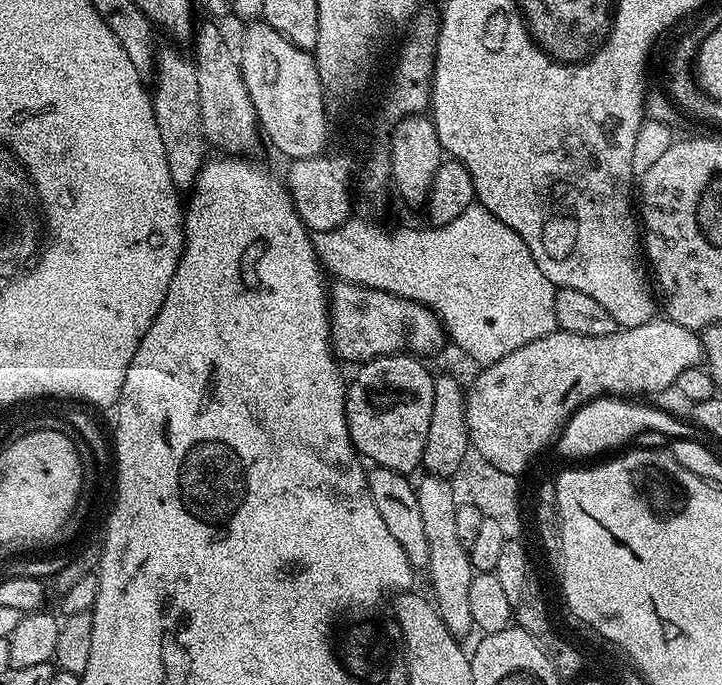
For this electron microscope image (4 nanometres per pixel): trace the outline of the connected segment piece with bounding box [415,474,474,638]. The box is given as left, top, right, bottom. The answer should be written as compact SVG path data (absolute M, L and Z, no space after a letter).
M421 475L419 484L415 485L416 498L418 500L418 511L422 514L422 526L426 526L426 542L430 542L430 558L426 575L432 583L431 599L436 606L436 612L442 618L442 622L448 627L448 633L457 638L464 638L468 631L473 631L474 625L470 618L470 582L474 575L474 569L468 557L468 545L458 538L456 528L456 499L452 489L451 479L443 476Z

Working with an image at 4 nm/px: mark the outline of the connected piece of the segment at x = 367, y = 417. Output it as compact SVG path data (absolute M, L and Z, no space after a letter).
M411 354L379 356L366 360L355 369L356 377L350 380L344 397L344 413L348 433L357 453L377 468L391 472L412 474L421 467L426 450L426 433L430 430L430 410L434 406L434 376L428 373L423 359Z

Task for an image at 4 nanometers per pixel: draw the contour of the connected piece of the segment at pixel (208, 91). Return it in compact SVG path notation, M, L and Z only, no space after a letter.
M204 18L197 23L192 43L193 63L198 74L199 106L202 113L202 128L205 139L228 154L246 154L260 139L256 111L250 101L239 61L235 51L226 42L217 21Z

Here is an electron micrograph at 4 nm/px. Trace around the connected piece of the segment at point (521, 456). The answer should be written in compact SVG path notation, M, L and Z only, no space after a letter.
M653 318L650 322L646 322L642 326L634 326L633 328L620 328L614 334L606 334L598 338L586 338L582 334L570 334L569 332L555 331L549 336L538 338L534 342L526 342L526 346L518 346L518 350L514 350L514 354L506 354L506 358L502 358L498 362L487 365L483 369L484 372L476 381L473 382L472 388L467 389L464 405L466 406L466 418L468 419L468 438L471 447L478 454L482 454L482 458L489 460L494 466L498 466L498 470L509 472L511 476L519 477L520 472L524 472L528 468L528 463L547 446L557 439L558 433L567 423L581 404L585 404L596 397L603 397L607 394L609 397L621 398L650 398L655 392L664 392L667 388L671 389L675 385L678 374L682 374L691 368L698 368L704 364L704 347L697 333L691 332L686 326L678 326L678 322L667 318Z

